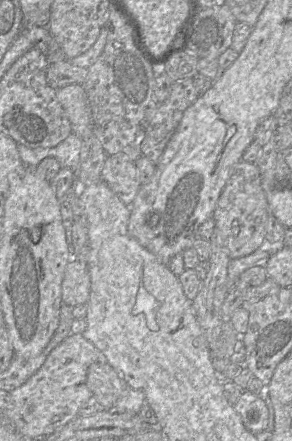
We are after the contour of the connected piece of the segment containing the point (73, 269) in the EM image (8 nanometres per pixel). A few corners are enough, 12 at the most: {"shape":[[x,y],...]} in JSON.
{"shape":[[83,258],[70,260],[62,281],[63,304],[87,303],[90,275]]}

